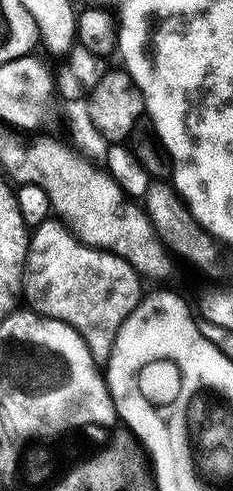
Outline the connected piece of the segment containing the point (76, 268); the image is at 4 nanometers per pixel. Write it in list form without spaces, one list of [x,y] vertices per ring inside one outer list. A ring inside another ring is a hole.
[[[63,221],[40,222],[31,231],[28,239],[28,255],[24,261],[23,301],[28,301],[25,303],[38,314],[44,314],[54,320],[62,320],[62,324],[70,324],[70,328],[74,328],[74,332],[82,336],[86,348],[90,348],[90,356],[97,364],[107,364],[110,360],[114,340],[126,316],[134,312],[134,308],[141,300],[140,285],[142,285],[140,275],[125,258],[119,258],[109,250],[87,246],[64,225]]]

